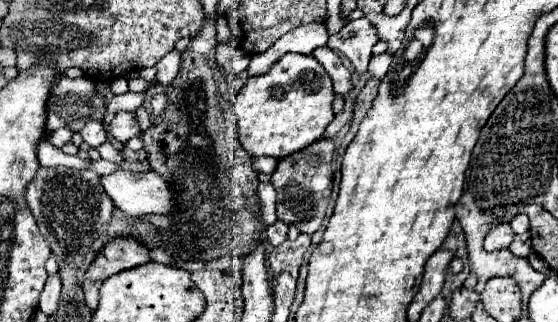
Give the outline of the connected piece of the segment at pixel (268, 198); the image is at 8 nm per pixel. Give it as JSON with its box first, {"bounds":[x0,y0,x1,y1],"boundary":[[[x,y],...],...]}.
{"bounds":[256,184,276,224],"boundary":[[[258,184],[256,188],[256,194],[258,194],[258,200],[260,200],[260,206],[262,206],[262,220],[264,224],[272,224],[276,220],[276,194],[274,194],[274,188],[272,184]]]}

